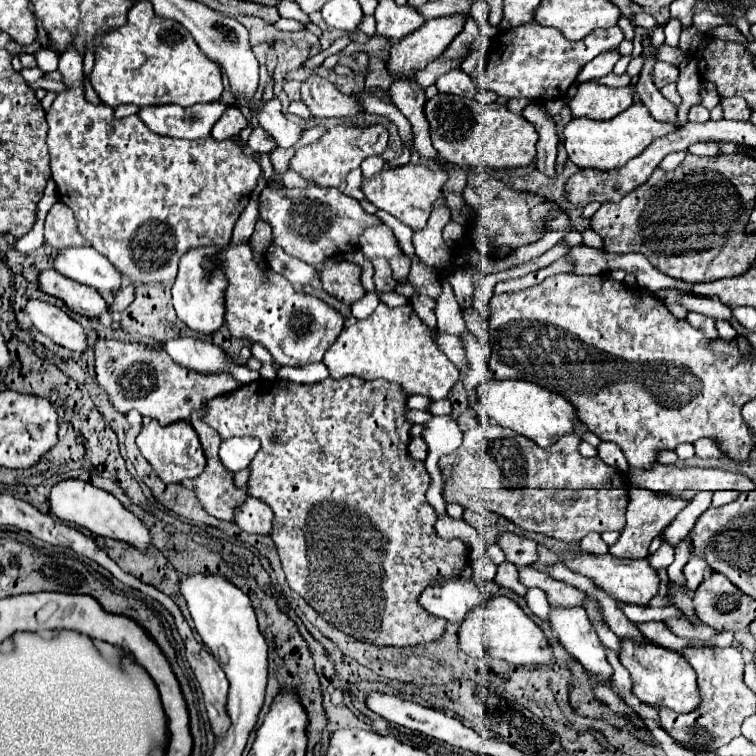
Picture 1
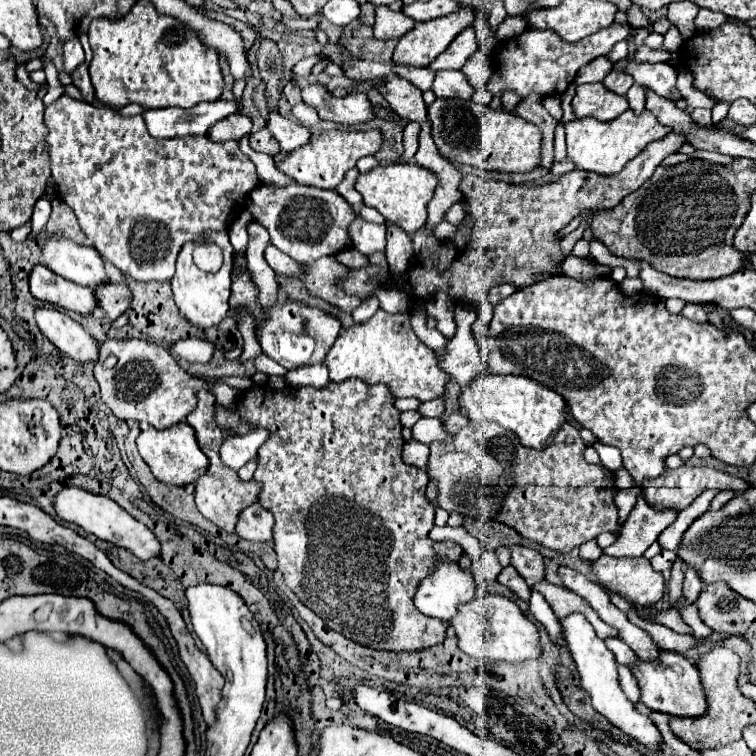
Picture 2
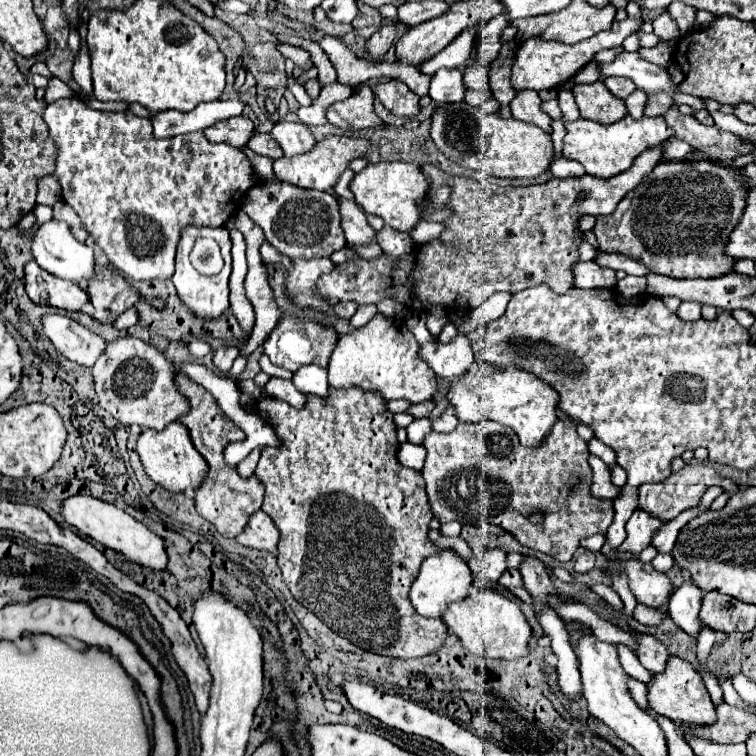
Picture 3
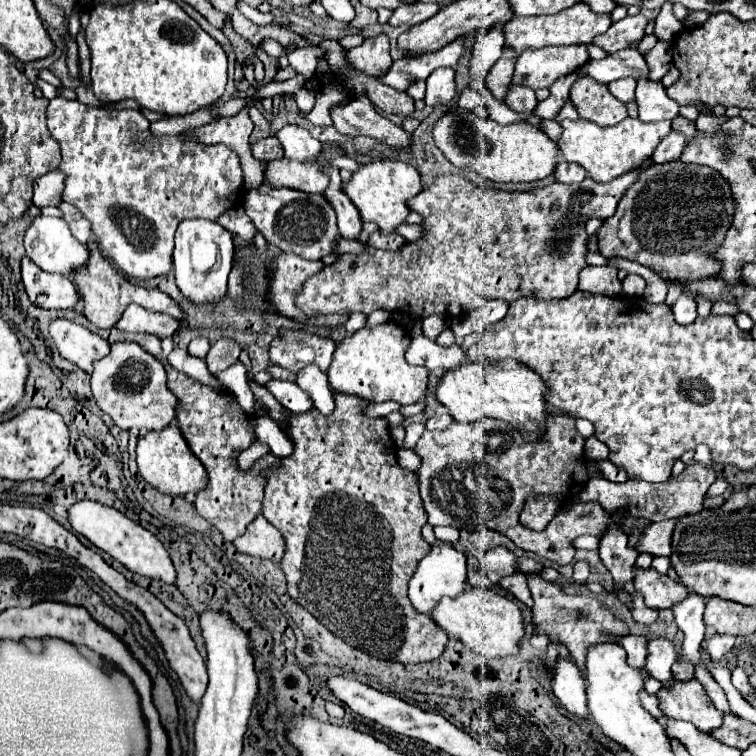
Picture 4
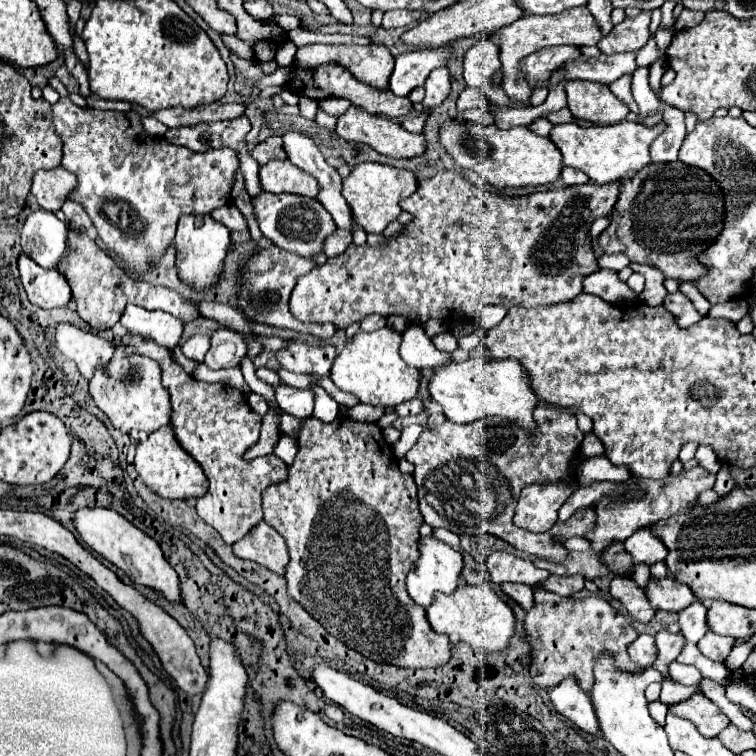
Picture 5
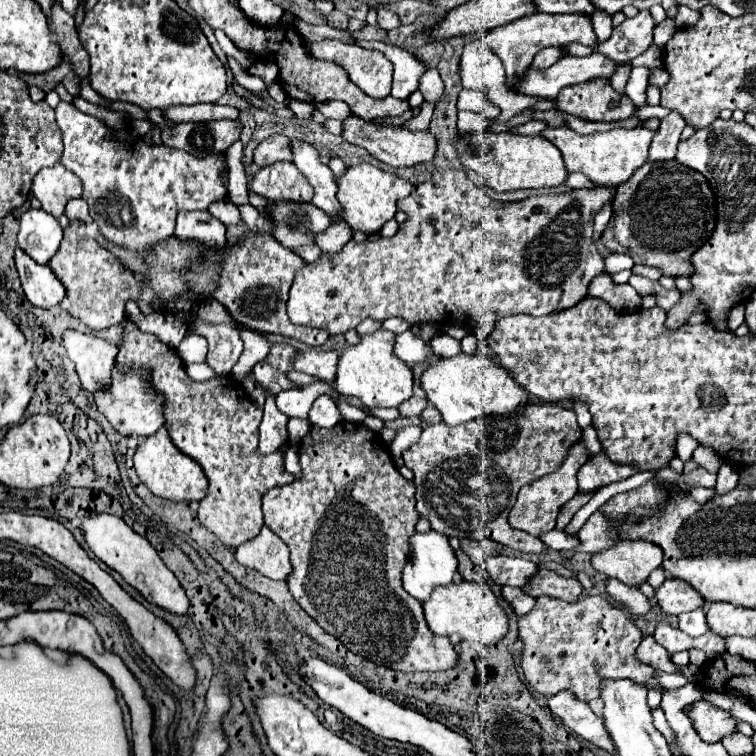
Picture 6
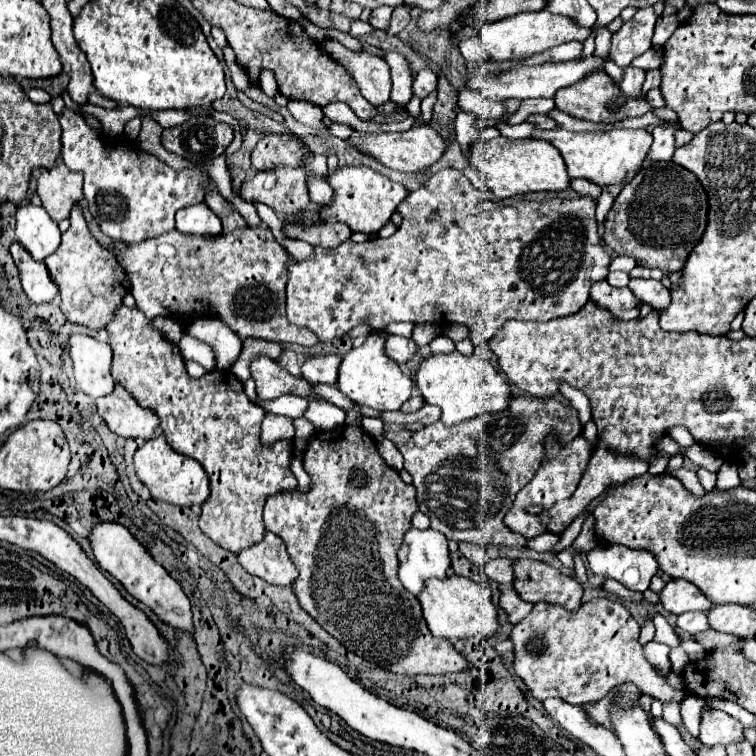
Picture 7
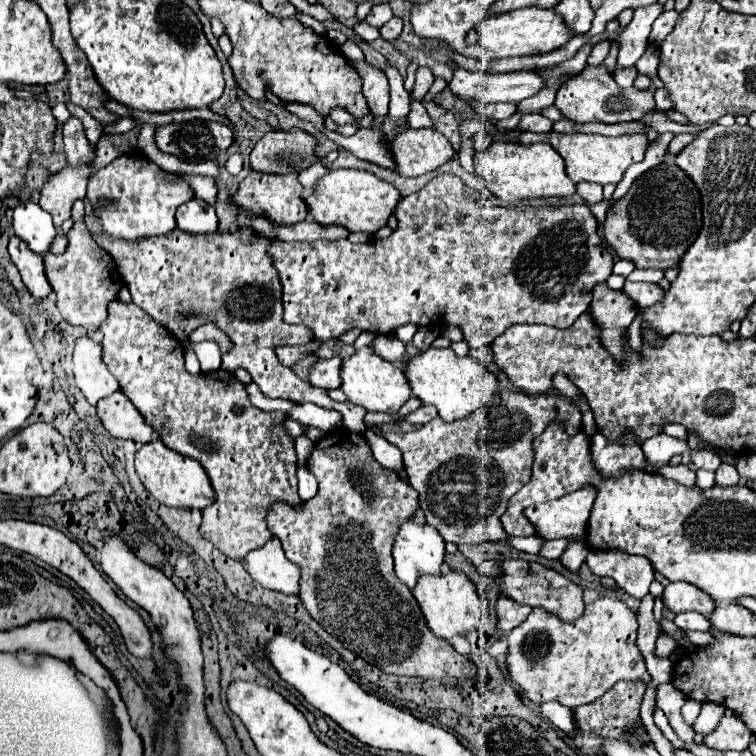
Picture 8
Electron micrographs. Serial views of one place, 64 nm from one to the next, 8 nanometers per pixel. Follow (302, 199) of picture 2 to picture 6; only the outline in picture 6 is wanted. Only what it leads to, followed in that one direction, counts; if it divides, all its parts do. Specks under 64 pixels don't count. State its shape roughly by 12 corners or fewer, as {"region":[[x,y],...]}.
{"region":[[270,204],[272,236],[314,244],[330,216],[314,204]]}

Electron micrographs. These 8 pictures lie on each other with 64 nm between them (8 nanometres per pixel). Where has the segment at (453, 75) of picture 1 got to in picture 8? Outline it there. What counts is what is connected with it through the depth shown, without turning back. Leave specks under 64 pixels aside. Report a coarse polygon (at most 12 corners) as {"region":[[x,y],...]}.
{"region":[[428,66],[416,70],[416,86],[412,96],[424,98],[434,76]]}

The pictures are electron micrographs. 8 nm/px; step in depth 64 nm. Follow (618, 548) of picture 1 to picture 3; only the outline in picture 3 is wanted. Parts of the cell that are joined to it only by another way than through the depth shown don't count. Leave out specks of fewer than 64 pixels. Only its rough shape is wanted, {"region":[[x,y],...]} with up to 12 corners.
{"region":[[636,510],[626,524],[624,552],[640,554],[662,520]]}

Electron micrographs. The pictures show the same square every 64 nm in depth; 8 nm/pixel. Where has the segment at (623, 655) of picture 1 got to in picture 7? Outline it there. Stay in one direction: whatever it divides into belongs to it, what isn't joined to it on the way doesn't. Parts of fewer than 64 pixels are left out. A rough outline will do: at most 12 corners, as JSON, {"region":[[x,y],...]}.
{"region":[[704,710],[700,742],[744,740],[744,726],[720,710]]}

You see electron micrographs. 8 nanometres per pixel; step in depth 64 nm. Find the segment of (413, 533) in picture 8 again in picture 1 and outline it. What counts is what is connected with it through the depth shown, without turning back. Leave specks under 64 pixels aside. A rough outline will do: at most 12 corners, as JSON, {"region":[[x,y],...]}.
{"region":[[472,580],[430,582],[418,600],[428,614],[458,624],[482,602]]}

